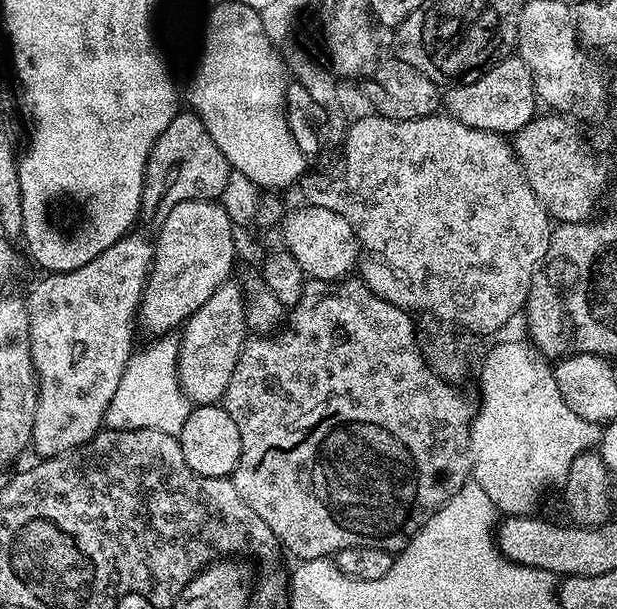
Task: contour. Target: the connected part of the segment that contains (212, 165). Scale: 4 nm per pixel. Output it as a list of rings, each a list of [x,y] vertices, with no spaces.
[[[192,110],[179,111],[152,146],[145,170],[141,217],[146,219],[154,215],[158,208],[167,211],[176,203],[219,199],[231,173],[225,154],[214,143],[200,115]]]

